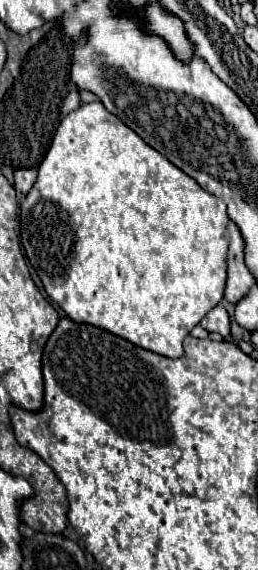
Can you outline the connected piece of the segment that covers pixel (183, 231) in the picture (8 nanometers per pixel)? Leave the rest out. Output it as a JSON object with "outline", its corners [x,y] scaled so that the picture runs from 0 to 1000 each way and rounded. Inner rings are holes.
{"outline":[[[384,177],[314,184],[236,212],[236,219],[213,230],[205,251],[151,289],[151,311],[112,342],[97,346],[97,353],[81,356],[81,426],[97,447],[128,465],[128,472],[143,475],[174,504],[174,514],[260,549],[260,556],[283,560],[291,567],[345,567],[438,588],[469,588],[477,595],[500,595],[531,609],[554,609],[570,616],[663,630],[694,630],[709,623],[709,595],[864,525],[872,493],[880,493],[872,458],[888,430],[880,391],[888,391],[880,363],[849,346],[787,335],[756,314],[740,314],[725,304],[655,286],[624,268],[578,258],[523,230],[484,223],[484,216],[469,216],[469,209],[430,202]]]}

